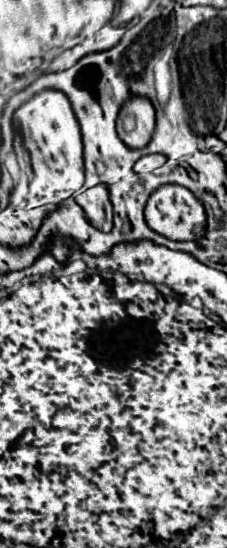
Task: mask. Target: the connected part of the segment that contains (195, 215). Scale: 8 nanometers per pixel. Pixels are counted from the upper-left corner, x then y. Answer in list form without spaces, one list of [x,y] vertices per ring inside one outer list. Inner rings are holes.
[[[180,185],[158,187],[146,205],[146,223],[160,235],[174,241],[194,239],[194,227],[205,225],[202,203]]]

